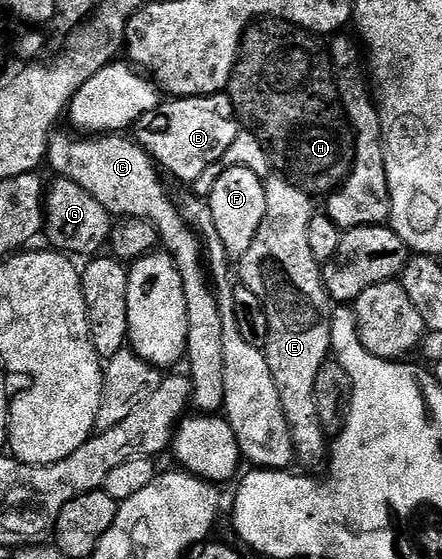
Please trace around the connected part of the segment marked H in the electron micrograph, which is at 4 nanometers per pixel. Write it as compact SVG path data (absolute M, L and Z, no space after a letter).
M259 19L247 26L246 33L243 34L243 41L239 44L239 58L235 61L235 66L231 72L231 81L228 83L226 92L231 98L235 108L235 116L250 132L254 133L255 138L263 145L264 150L269 154L272 162L276 161L280 165L282 172L297 188L310 193L312 198L326 198L343 186L343 181L352 173L355 166L355 130L351 122L344 113L343 105L339 101L339 88L335 82L335 71L331 63L328 50L318 45L316 38L312 34L299 28L298 24L292 23L287 19Z

